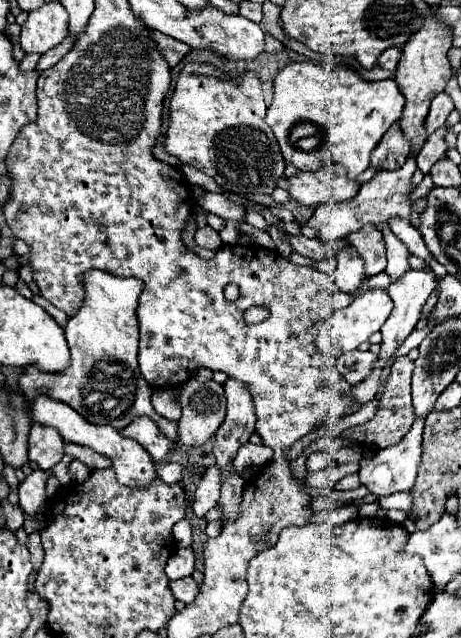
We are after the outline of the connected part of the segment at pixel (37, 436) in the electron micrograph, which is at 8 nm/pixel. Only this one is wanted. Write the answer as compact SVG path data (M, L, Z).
M33 423L29 433L29 461L37 463L39 469L49 471L61 459L63 459L61 435L53 427Z

